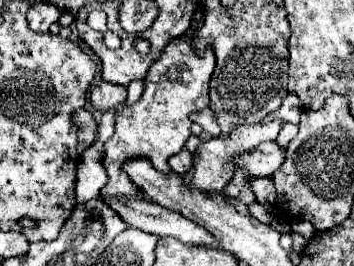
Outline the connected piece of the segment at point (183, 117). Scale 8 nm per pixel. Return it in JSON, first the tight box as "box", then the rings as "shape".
{"box":[101,41,215,199],"shape":[[[171,41],[165,45],[161,57],[151,65],[145,77],[145,91],[137,103],[125,105],[115,111],[115,133],[105,141],[103,165],[109,173],[107,185],[101,189],[101,197],[109,199],[115,195],[141,195],[141,191],[131,183],[129,175],[121,171],[127,159],[145,157],[161,173],[171,173],[169,157],[185,147],[191,135],[193,121],[189,115],[199,112],[209,105],[209,79],[215,67],[215,53],[211,49],[205,55],[195,55],[191,41]]]}

